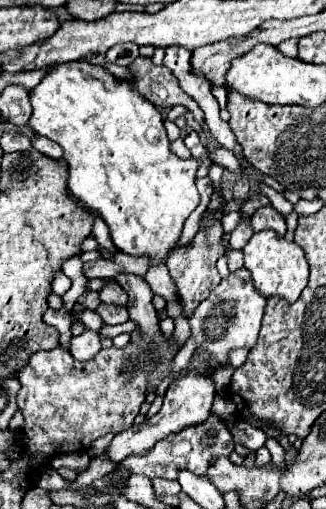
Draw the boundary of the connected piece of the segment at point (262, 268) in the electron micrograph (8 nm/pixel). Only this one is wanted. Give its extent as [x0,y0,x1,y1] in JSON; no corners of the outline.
[242,230,308,304]

